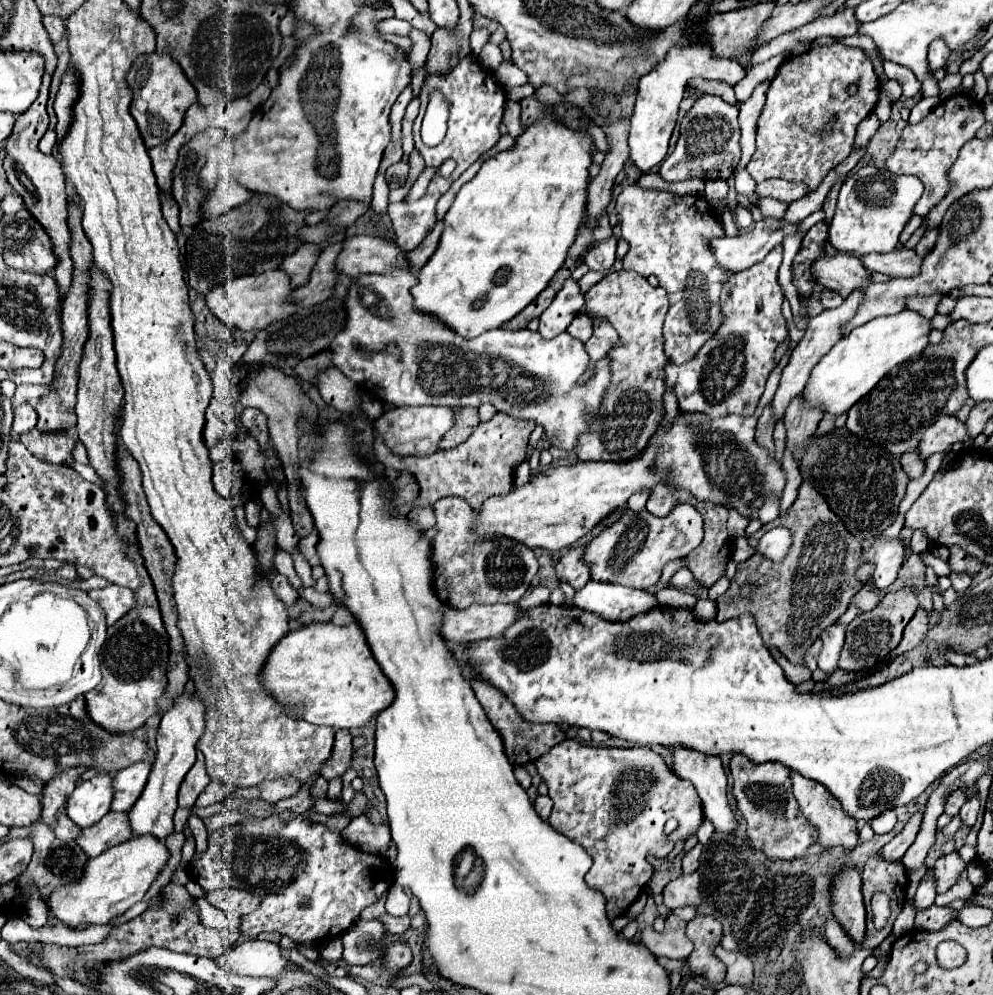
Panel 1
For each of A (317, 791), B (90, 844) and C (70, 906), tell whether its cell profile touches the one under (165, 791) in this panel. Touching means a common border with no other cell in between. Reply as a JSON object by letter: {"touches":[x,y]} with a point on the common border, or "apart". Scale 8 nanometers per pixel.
{"A":"apart","B":{"touches":[130,823]},"C":{"touches":[149,833]}}

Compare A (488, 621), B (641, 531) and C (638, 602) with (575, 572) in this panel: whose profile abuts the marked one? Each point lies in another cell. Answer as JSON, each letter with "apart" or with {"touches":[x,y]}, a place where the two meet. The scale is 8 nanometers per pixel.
{"A":"apart","B":{"touches":[585,563]},"C":{"touches":[583,585]}}

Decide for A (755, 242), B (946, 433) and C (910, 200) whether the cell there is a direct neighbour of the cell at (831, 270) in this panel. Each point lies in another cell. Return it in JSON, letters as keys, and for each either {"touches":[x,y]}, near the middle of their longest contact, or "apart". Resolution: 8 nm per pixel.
{"A":"apart","B":"apart","C":{"touches":[848,252]}}

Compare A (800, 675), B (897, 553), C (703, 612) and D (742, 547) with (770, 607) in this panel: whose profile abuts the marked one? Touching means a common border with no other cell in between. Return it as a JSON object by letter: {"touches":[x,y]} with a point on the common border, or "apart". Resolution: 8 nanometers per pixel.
{"A":{"touches":[784,656]},"B":{"touches":[862,553]},"C":{"touches":[716,609]},"D":{"touches":[747,558]}}

